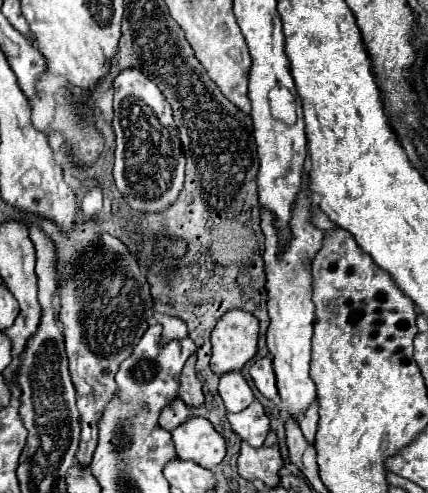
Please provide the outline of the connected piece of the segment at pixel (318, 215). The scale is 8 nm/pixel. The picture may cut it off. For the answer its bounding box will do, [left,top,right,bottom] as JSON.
[312,208,338,230]

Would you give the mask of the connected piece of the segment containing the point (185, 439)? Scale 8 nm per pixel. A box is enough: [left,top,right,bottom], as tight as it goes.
[172,416,226,468]

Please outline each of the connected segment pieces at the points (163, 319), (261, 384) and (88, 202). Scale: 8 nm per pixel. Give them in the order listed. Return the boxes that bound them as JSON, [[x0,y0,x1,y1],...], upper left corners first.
[[154,314,188,342],[250,356,278,400],[80,186,102,220]]

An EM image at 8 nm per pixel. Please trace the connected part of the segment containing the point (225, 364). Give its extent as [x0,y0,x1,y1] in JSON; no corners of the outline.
[212,310,258,376]

